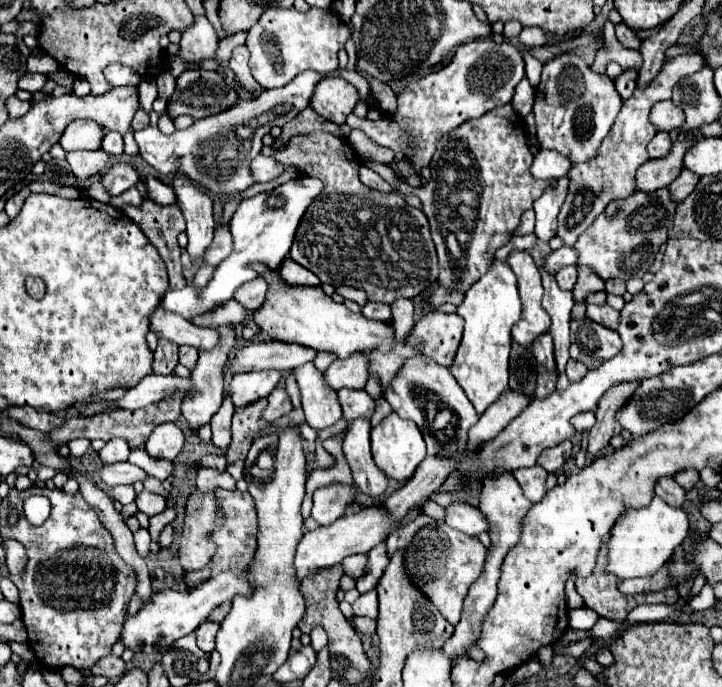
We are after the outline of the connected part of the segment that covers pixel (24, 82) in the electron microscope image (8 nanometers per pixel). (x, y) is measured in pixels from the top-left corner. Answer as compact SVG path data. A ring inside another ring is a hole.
M25 73L21 79L19 79L19 89L25 89L25 91L41 91L43 85L47 81L47 75L41 75L41 73Z

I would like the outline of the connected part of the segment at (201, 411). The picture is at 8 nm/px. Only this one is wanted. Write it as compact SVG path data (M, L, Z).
M221 325L221 327L215 327L215 331L219 333L219 345L215 345L211 351L205 351L205 349L199 349L199 361L195 365L195 369L191 371L191 383L193 383L193 393L189 397L183 399L183 407L181 407L181 413L189 425L191 431L199 431L199 427L207 425L209 419L217 413L217 409L221 407L223 403L223 397L225 397L225 381L223 381L223 367L229 359L229 353L231 349L235 347L235 329L233 325Z

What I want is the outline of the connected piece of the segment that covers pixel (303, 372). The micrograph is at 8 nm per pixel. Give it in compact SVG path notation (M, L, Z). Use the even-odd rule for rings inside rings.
M313 363L295 367L293 375L299 385L307 423L317 431L323 431L325 427L337 423L343 413L337 401L337 393L329 389L325 375L319 369L315 369Z

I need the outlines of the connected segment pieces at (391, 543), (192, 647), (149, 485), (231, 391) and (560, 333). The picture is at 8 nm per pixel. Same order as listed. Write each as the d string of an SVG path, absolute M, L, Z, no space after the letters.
M419 515L419 517L417 517L415 521L411 521L409 525L393 531L393 533L389 535L389 539L385 541L385 545L387 545L387 555L391 557L395 551L405 549L405 545L409 545L409 541L413 539L413 533L415 533L419 527L427 525L427 523L433 523L433 519L427 517L427 515Z
M191 633L185 637L181 638L181 641L177 641L175 645L171 645L169 649L185 649L191 651L197 658L209 659L211 657L210 653L205 653L201 651L196 645L195 633Z
M147 477L143 485L145 485L145 489L147 489L147 491L157 493L157 495L161 495L161 497L169 499L169 491L165 491L165 489L163 489L163 485L161 485L161 481L159 481L159 479L155 479L155 477Z
M275 369L269 371L251 371L251 373L235 373L227 387L227 397L231 399L233 407L245 407L253 401L267 397L279 385L281 373Z
M541 269L543 277L543 309L551 317L549 333L553 337L555 347L555 363L557 363L557 391L563 391L569 387L569 379L565 375L565 363L569 361L569 321L571 321L571 307L573 297L571 291L559 289L555 277L551 273L545 273Z

